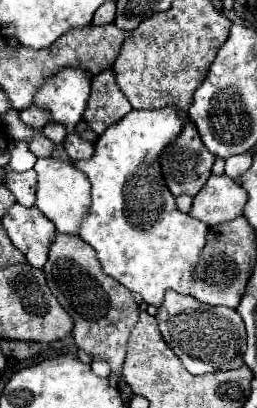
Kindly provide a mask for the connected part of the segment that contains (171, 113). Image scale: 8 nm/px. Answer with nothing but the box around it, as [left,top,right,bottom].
[76,107,209,305]

